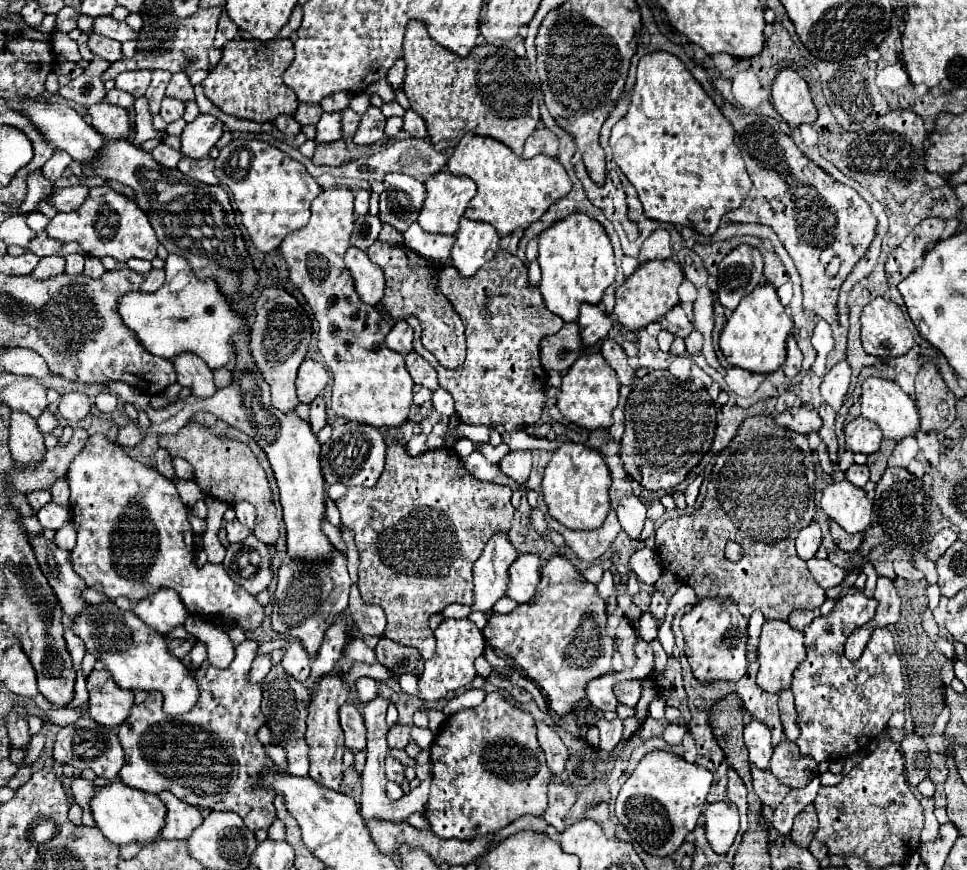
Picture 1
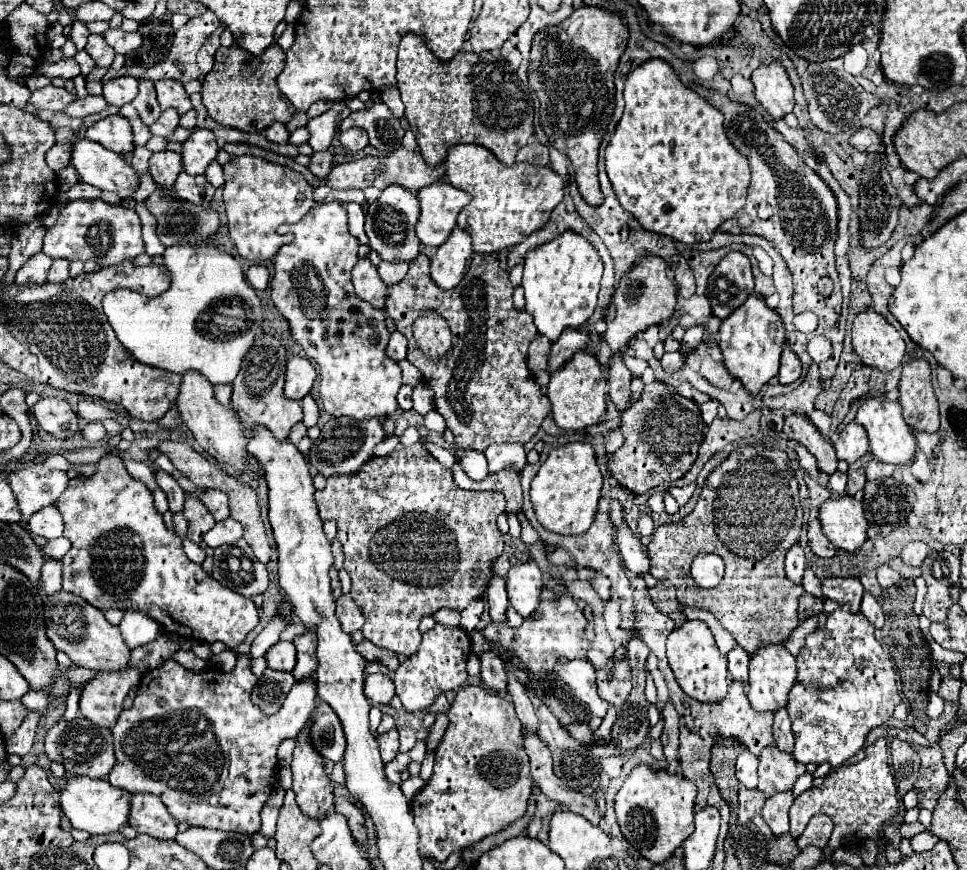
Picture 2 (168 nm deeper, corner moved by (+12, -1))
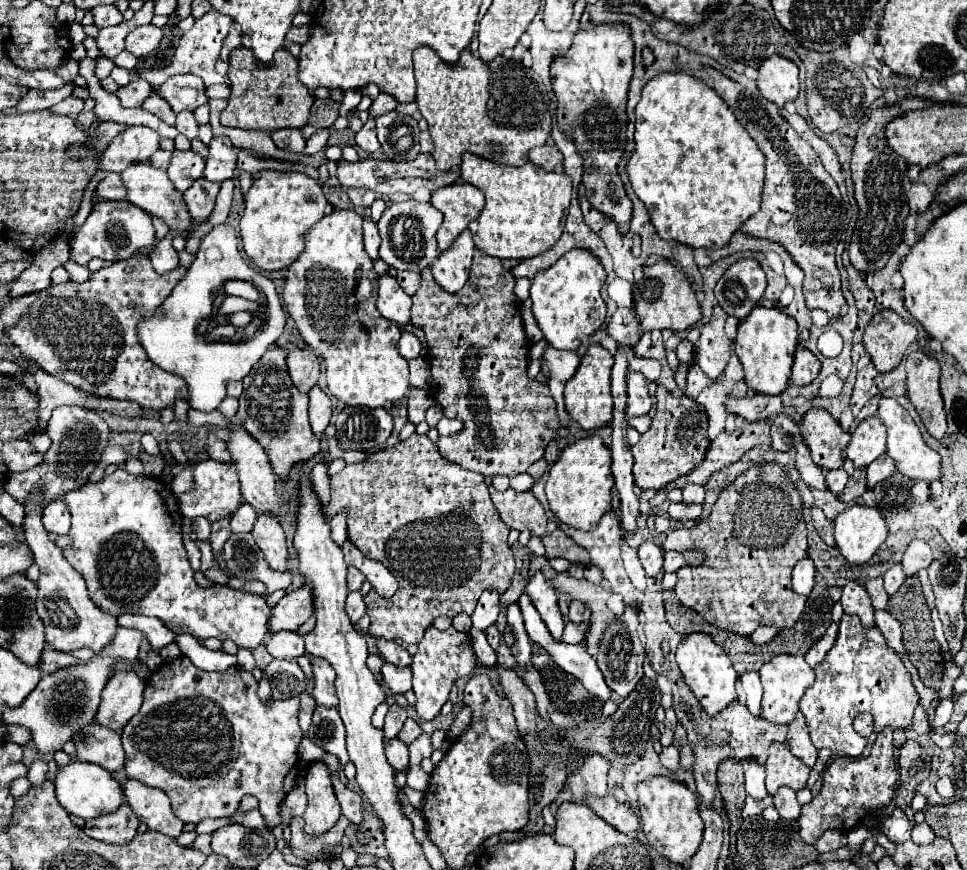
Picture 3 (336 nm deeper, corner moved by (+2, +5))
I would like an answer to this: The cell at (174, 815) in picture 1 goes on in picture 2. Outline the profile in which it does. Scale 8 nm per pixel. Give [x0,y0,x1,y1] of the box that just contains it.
[128,793,178,839]

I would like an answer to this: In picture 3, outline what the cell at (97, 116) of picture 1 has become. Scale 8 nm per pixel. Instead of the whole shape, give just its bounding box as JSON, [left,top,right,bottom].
[96,125,160,173]

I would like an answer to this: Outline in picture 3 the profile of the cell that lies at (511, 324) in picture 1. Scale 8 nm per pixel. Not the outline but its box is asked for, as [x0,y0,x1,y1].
[412,249,560,477]

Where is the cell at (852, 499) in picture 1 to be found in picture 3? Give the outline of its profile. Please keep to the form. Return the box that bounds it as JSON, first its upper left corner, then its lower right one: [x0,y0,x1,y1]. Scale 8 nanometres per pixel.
[834,503,888,565]

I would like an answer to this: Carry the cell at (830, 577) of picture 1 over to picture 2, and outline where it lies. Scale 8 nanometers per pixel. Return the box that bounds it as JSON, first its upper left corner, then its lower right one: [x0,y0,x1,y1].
[822,577,864,613]

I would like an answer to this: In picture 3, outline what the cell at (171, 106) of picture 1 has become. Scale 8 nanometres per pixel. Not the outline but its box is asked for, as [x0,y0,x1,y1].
[174,111,198,139]

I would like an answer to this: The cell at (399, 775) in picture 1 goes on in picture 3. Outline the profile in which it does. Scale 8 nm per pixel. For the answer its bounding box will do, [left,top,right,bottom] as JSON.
[408,733,432,767]

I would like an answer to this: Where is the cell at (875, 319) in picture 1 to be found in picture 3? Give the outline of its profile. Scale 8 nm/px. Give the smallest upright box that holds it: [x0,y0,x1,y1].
[862,309,916,373]

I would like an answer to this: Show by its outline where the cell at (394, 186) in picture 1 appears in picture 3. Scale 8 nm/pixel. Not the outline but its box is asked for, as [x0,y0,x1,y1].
[378,199,442,271]

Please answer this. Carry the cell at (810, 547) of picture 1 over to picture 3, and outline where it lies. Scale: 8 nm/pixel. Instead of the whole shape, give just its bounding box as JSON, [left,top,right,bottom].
[792,557,816,595]

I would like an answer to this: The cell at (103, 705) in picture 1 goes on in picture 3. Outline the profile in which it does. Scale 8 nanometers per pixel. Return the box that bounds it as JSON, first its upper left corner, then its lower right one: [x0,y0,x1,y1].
[96,671,144,731]

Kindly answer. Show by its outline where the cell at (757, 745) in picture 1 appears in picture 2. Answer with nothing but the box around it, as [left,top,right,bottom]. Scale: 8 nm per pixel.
[736,747,758,789]

